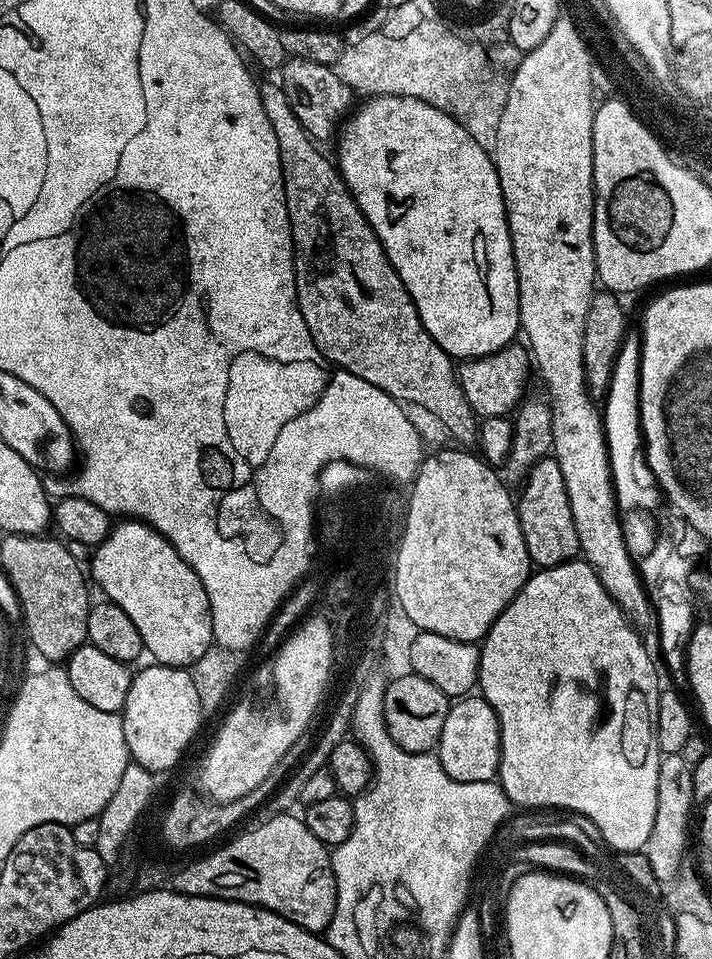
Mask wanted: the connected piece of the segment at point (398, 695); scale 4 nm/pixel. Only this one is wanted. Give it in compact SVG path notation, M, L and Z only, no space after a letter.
M415 674L389 680L384 690L384 721L390 738L407 752L432 752L440 743L450 697L438 690L434 682L426 682L426 678Z

